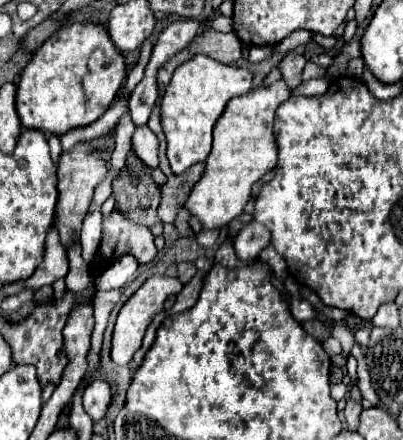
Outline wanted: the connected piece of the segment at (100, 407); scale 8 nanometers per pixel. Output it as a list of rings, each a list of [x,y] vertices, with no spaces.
[[[93,380],[83,392],[83,408],[93,420],[105,416],[109,402],[111,402],[111,388],[105,380]]]

